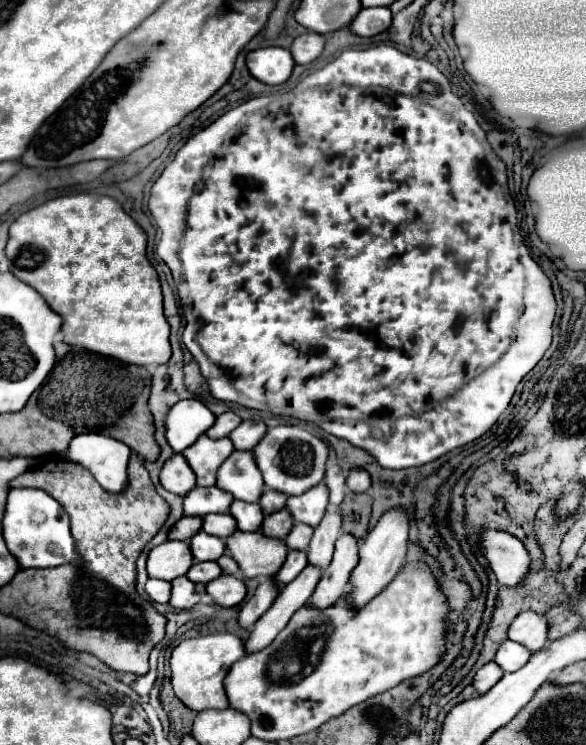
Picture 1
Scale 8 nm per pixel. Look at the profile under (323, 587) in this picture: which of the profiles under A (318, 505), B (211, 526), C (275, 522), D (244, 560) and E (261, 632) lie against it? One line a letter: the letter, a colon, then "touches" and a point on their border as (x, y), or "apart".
A: apart
B: apart
C: apart
D: apart
E: touches (314, 588)

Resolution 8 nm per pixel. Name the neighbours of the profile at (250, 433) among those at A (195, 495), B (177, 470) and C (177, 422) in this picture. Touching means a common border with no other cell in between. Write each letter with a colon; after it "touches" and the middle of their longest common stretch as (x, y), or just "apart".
A: apart
B: apart
C: apart

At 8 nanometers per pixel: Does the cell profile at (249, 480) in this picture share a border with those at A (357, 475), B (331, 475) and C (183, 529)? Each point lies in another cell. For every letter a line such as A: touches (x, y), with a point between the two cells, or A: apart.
A: apart
B: apart
C: apart

